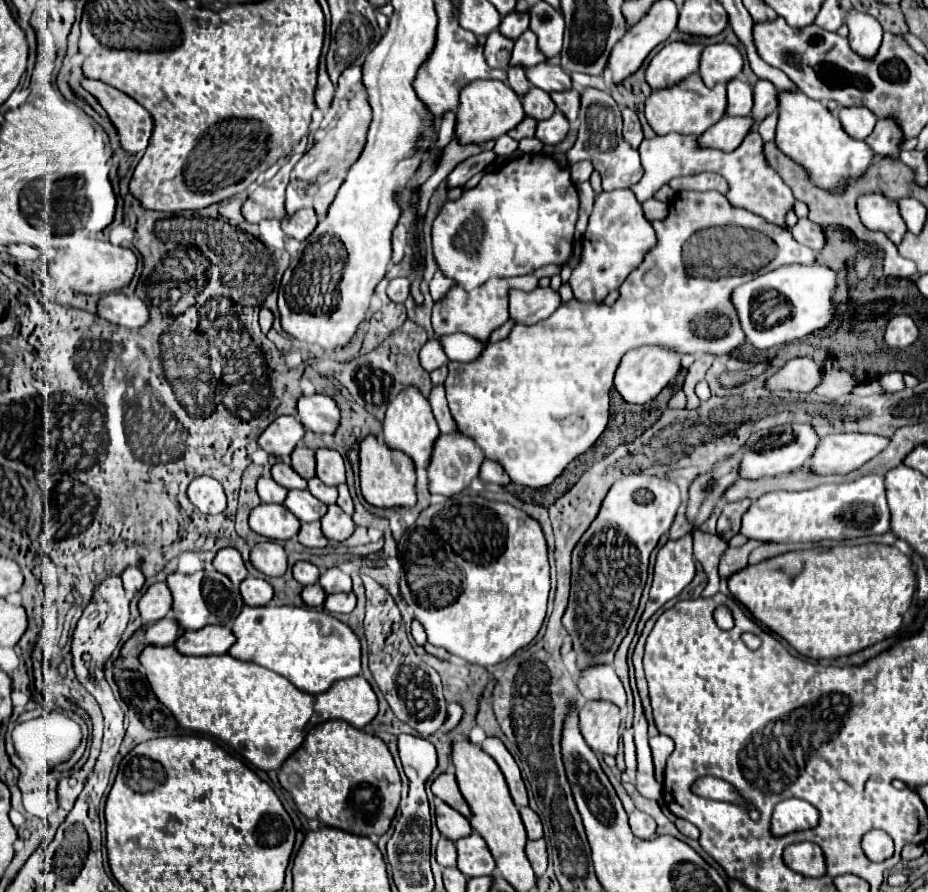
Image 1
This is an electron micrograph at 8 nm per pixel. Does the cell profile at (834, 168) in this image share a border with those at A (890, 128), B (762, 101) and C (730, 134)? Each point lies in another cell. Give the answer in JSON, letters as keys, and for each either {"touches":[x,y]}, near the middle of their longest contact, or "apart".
{"A":{"touches":[870,148]},"B":{"touches":[778,102]},"C":"apart"}

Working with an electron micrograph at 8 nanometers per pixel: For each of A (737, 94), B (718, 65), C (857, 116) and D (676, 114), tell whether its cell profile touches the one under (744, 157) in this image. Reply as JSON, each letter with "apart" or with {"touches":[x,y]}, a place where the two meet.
{"A":"apart","B":"apart","C":"apart","D":{"touches":[678,133]}}

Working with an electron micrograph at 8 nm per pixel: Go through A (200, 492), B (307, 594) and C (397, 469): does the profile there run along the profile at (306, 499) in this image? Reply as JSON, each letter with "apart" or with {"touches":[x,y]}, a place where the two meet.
{"A":"apart","B":"apart","C":"apart"}

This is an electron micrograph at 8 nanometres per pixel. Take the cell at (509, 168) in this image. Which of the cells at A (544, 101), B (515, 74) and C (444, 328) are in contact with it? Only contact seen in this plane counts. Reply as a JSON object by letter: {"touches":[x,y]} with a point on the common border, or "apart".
{"A":"apart","B":"apart","C":{"touches":[490,278]}}

